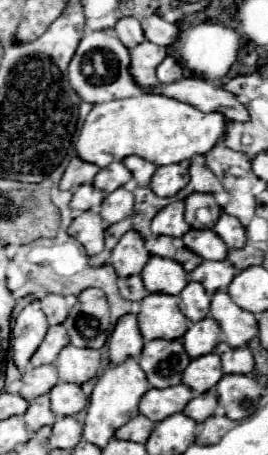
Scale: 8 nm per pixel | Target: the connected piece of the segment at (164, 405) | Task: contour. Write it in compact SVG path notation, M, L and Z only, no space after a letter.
M183 383L167 389L149 389L141 397L139 413L157 423L169 415L181 413L191 399L193 399L193 391L189 391L189 387L185 387Z

